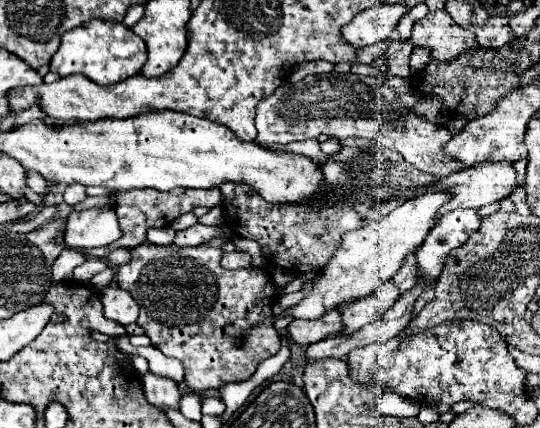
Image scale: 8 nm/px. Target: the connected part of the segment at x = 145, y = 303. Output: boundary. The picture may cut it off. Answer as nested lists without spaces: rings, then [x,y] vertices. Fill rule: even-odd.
[[[214,238],[200,246],[156,246],[144,242],[136,248],[130,248],[130,262],[118,266],[116,284],[132,294],[132,298],[140,306],[140,316],[136,324],[144,328],[144,334],[152,340],[152,346],[162,354],[178,358],[184,364],[186,386],[194,392],[218,390],[228,382],[244,382],[254,372],[256,366],[274,356],[280,350],[280,338],[272,326],[272,300],[274,286],[268,274],[260,268],[240,268],[240,270],[224,270],[220,266],[222,244],[229,239]],[[236,340],[242,340],[242,346],[236,346]]]

